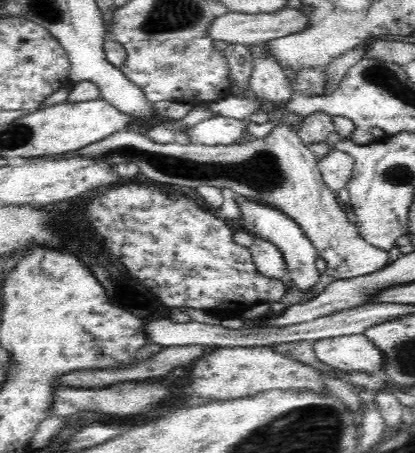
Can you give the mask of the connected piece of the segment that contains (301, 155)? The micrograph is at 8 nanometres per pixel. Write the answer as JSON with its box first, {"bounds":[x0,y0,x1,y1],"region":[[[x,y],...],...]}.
{"bounds":[51,123,388,279],"region":[[[276,123],[272,132],[259,140],[242,145],[236,145],[233,142],[220,146],[189,144],[180,140],[176,140],[172,144],[160,144],[160,142],[150,140],[145,134],[122,129],[108,136],[107,139],[100,140],[100,142],[94,142],[92,145],[79,148],[71,153],[54,155],[51,158],[60,159],[72,156],[95,158],[102,162],[111,162],[111,164],[131,162],[138,166],[140,174],[144,174],[156,182],[178,184],[178,186],[188,186],[188,188],[196,188],[200,185],[230,188],[236,193],[236,196],[240,195],[252,201],[268,203],[268,205],[284,211],[288,217],[294,219],[302,227],[302,231],[306,233],[306,236],[312,241],[312,245],[316,247],[318,257],[322,257],[327,262],[328,270],[334,270],[332,274],[328,274],[332,278],[350,279],[364,276],[384,268],[388,262],[388,250],[372,246],[370,242],[366,242],[360,236],[357,225],[348,221],[346,213],[340,209],[336,200],[337,193],[326,186],[322,173],[318,171],[317,162],[319,160],[314,157],[309,146],[304,145],[300,135],[298,135],[298,129],[288,125],[288,123]]]}

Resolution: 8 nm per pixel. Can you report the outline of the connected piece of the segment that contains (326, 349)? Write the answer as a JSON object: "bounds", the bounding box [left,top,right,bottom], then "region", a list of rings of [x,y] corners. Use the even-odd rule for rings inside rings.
{"bounds":[314,333,387,374],"region":[[[364,333],[314,341],[314,352],[318,360],[342,371],[381,374],[387,363]]]}

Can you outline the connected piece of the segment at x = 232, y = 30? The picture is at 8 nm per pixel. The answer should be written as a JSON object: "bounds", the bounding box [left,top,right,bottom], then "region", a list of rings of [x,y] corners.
{"bounds":[208,7,310,44],"region":[[[286,7],[282,11],[263,14],[245,14],[228,12],[216,18],[208,28],[208,37],[213,40],[224,41],[229,44],[252,44],[266,43],[267,41],[284,38],[286,36],[302,32],[310,24],[308,17],[300,8]]]}

